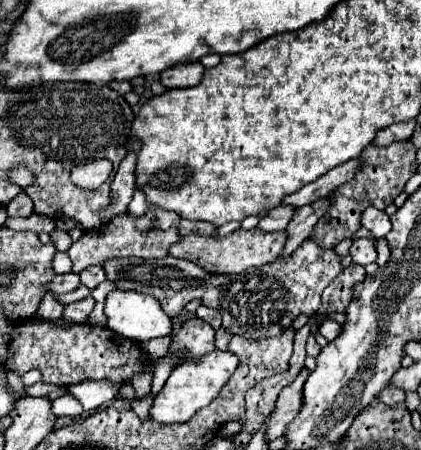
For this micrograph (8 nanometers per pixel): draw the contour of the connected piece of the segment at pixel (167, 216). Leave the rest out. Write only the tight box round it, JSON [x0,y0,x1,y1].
[69,207,179,273]

